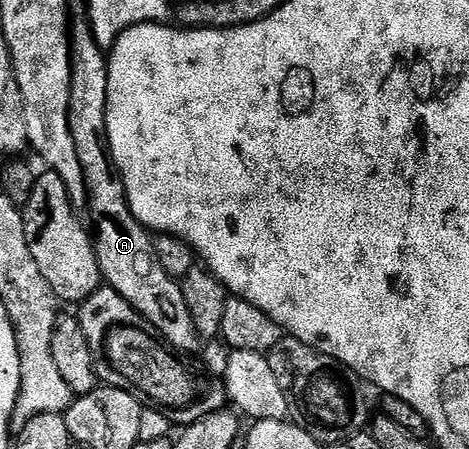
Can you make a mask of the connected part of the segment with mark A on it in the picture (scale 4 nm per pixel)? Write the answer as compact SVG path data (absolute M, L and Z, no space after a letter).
M75 16L70 27L70 62L72 95L68 123L72 143L76 143L76 159L80 159L80 167L84 171L88 210L90 209L91 215L94 216L94 248L98 251L98 266L105 284L116 290L171 350L182 355L194 352L197 354L200 338L196 331L196 323L192 323L188 303L184 303L181 284L170 277L168 271L164 271L164 267L160 267L151 230L143 227L136 215L132 215L122 177L110 159L110 144L106 130L110 63L107 50L94 40L94 33L85 16Z

